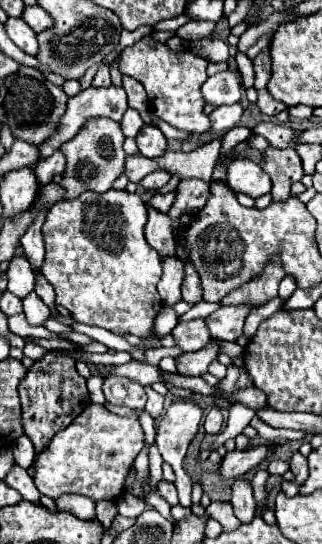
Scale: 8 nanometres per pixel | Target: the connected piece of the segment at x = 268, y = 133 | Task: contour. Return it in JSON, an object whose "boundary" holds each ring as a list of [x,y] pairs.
{"boundary":[[[257,123],[251,133],[255,135],[261,135],[265,137],[273,147],[279,147],[279,149],[285,149],[285,147],[297,147],[293,137],[299,133],[287,125],[275,125],[275,123]]]}

